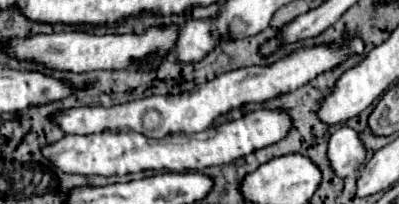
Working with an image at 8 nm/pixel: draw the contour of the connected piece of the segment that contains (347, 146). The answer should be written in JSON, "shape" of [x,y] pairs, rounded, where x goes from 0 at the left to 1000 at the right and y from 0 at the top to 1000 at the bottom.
{"shape":[[[867,613],[852,623],[827,672],[822,779],[847,868],[882,858],[917,779],[917,721],[912,721],[897,642],[882,623],[867,623]]]}

